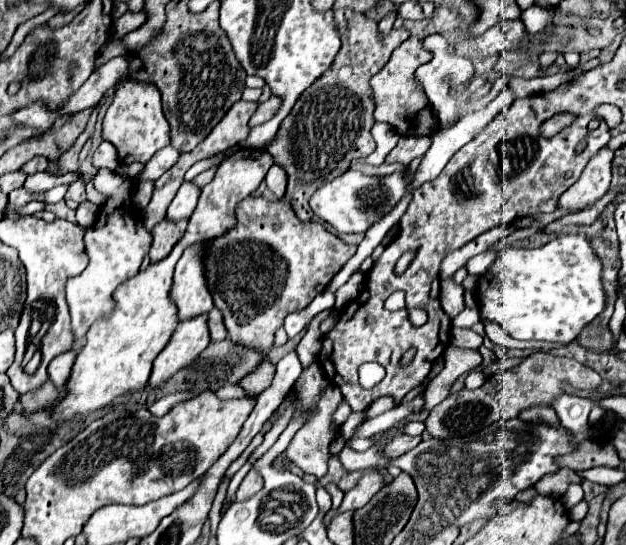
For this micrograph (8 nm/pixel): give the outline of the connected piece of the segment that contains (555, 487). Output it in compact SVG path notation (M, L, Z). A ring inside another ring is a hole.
M559 468L557 472L543 476L535 484L535 490L537 490L537 494L543 494L543 496L559 496L559 494L565 494L567 486L573 484L573 482L579 484L581 478L569 468Z

